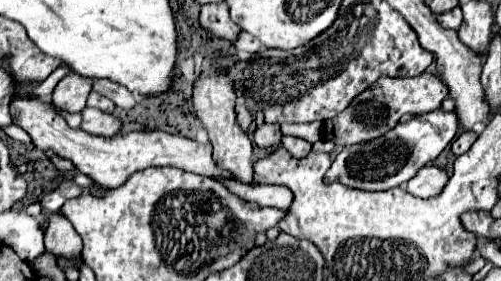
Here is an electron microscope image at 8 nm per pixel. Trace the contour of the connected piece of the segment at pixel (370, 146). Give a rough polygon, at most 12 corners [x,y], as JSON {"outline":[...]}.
{"outline":[[455,111],[401,119],[327,171],[363,191],[407,183],[453,141]]}

